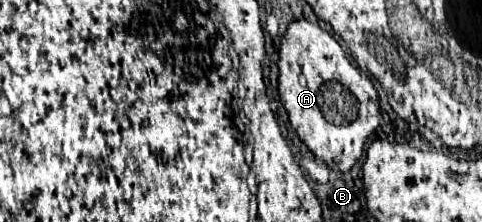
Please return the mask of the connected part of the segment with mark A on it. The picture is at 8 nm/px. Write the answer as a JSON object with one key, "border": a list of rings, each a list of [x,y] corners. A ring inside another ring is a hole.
{"border":[[[295,20],[287,26],[281,46],[279,46],[279,98],[289,114],[289,122],[297,136],[305,142],[305,146],[315,154],[317,160],[327,162],[329,168],[337,168],[339,172],[349,172],[351,166],[363,154],[363,144],[371,132],[381,126],[379,100],[373,84],[361,76],[361,72],[347,60],[339,42],[325,32],[319,24],[309,20]]]}

